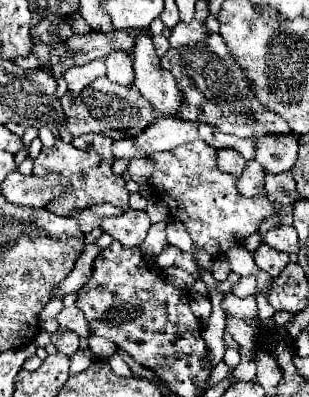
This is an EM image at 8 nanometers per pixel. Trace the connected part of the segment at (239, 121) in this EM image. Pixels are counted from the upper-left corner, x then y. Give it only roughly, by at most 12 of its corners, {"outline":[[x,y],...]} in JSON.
{"outline":[[178,22],[160,58],[184,120],[286,134],[220,34]]}

